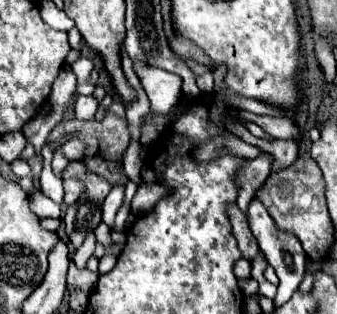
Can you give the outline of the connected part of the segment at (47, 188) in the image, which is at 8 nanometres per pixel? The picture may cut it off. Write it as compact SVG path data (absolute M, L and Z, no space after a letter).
M45 144L41 151L43 158L43 169L40 175L40 190L44 195L52 199L55 203L62 206L64 204L64 189L62 179L60 180L52 171L51 162L53 150Z

